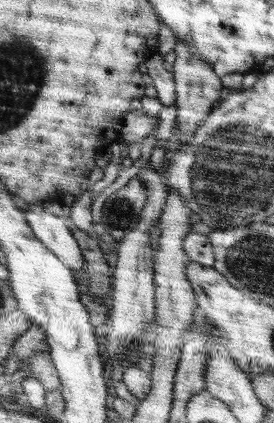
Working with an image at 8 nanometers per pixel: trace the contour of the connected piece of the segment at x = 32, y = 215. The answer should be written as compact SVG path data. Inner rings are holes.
M29 204L26 215L34 235L63 263L84 275L85 258L81 247L78 247L78 240L74 239L73 232L65 224L66 218L56 216L38 204Z

